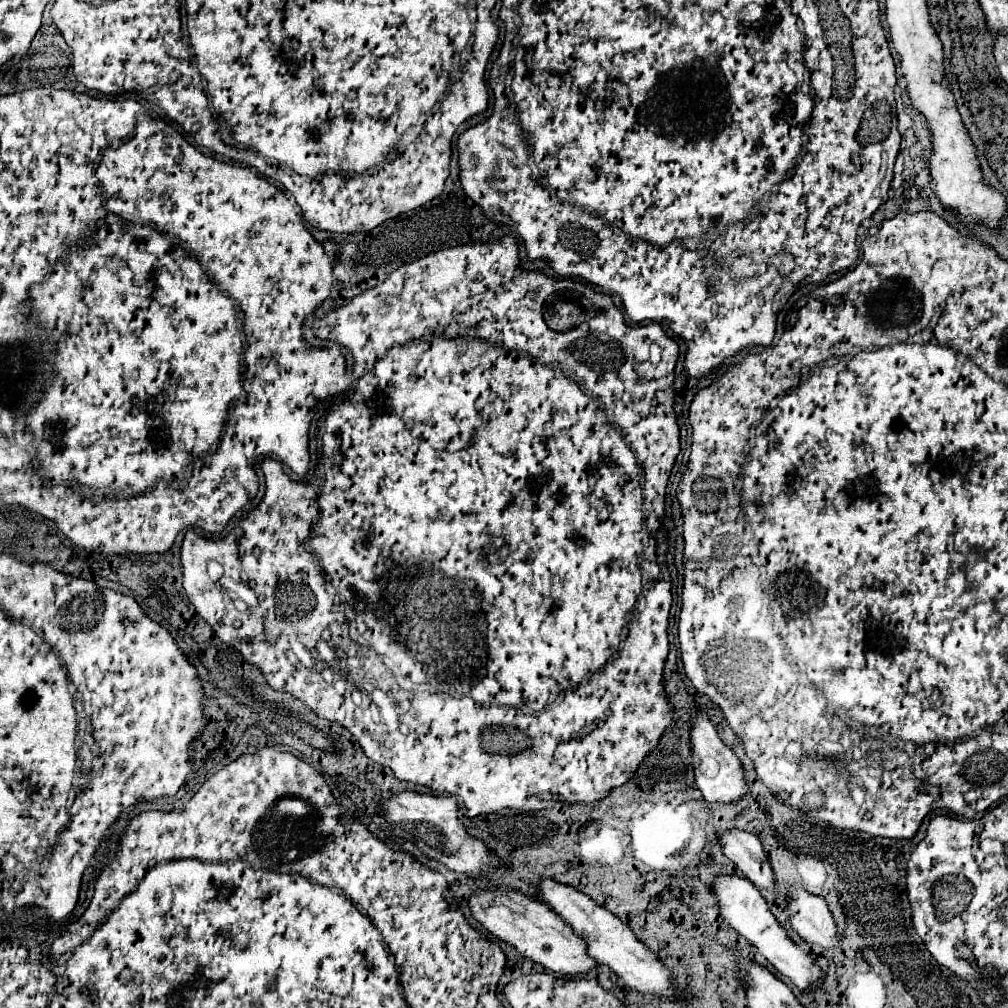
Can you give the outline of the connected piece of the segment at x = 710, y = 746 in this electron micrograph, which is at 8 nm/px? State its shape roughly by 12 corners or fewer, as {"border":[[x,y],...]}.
{"border":[[702,709],[690,725],[694,783],[706,801],[748,793],[738,757]]}

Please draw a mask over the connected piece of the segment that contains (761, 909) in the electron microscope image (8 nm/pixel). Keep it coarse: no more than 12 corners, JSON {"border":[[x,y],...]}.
{"border":[[718,875],[718,915],[800,991],[824,971],[750,879]]}

